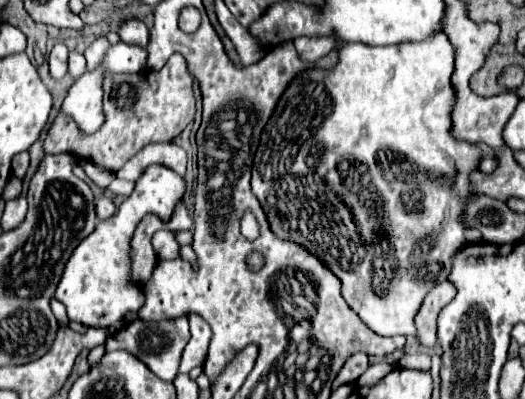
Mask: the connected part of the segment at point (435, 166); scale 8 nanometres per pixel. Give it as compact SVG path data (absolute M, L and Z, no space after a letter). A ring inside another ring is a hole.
M440 32L430 34L422 42L402 42L392 46L366 46L348 42L346 46L336 48L338 62L330 70L326 68L306 68L302 74L288 84L284 94L280 96L268 124L262 130L260 146L254 156L252 164L252 192L258 198L262 210L266 212L270 230L282 238L300 244L308 252L312 252L338 280L342 282L342 298L346 304L360 316L360 320L372 330L382 336L414 336L414 314L420 308L426 292L436 286L438 282L446 280L450 272L450 258L458 246L464 246L466 240L462 236L460 212L466 208L468 200L468 174L476 170L480 162L480 150L474 144L456 142L450 136L450 110L454 104L454 92L450 86L450 74L454 68L454 48L450 46L448 38ZM292 150L298 154L292 160ZM386 238L388 246L372 246L374 240Z

